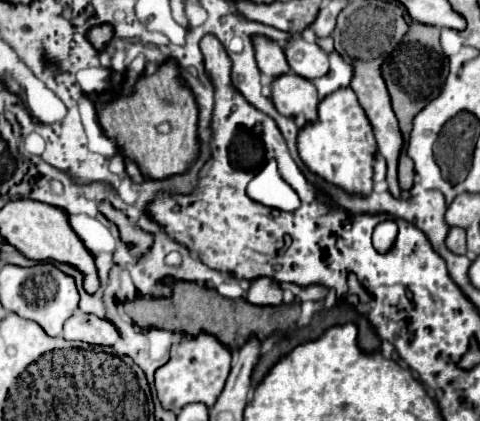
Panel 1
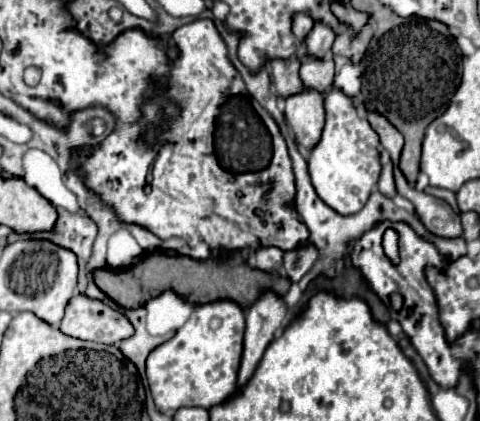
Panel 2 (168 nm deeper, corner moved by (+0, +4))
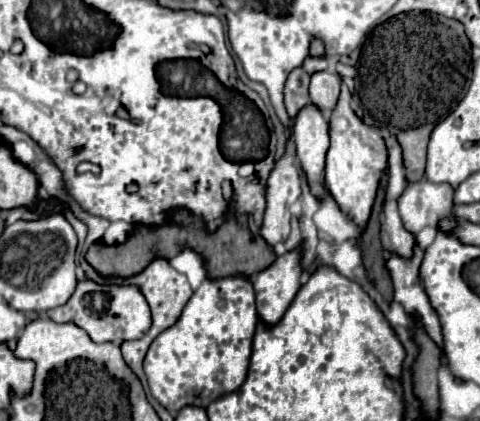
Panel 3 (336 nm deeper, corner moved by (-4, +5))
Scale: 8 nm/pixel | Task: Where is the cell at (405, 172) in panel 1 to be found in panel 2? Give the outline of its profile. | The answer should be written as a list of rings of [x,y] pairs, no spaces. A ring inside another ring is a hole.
[[[409,19],[383,33],[365,53],[363,87],[367,109],[381,113],[405,137],[401,171],[409,185],[415,185],[421,161],[421,143],[427,125],[449,107],[453,91],[461,83],[461,51],[449,27],[439,21]]]

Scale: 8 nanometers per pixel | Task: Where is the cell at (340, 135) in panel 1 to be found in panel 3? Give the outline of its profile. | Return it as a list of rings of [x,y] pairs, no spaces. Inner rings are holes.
[[[343,84],[339,102],[329,118],[331,146],[327,150],[325,162],[325,186],[331,192],[337,206],[341,208],[341,212],[345,212],[357,226],[363,228],[369,220],[381,174],[387,168],[387,146],[377,130],[369,128],[357,118],[357,114],[349,106],[349,100],[351,94]]]

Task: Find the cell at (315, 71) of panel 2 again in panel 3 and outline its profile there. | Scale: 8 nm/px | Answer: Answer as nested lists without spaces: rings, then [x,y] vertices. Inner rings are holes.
[[[327,70],[315,72],[311,76],[311,86],[309,86],[311,102],[317,108],[321,108],[325,114],[329,114],[333,110],[333,106],[337,104],[339,86],[341,86],[341,78],[337,74],[327,72]]]

